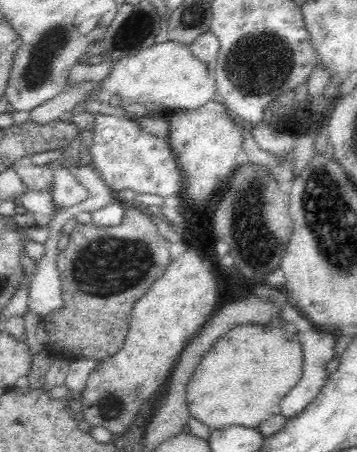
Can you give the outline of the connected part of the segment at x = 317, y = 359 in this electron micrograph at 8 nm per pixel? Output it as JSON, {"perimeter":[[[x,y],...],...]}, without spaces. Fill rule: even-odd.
{"perimeter":[[[300,327],[297,338],[302,344],[304,365],[302,378],[281,399],[279,410],[289,420],[297,417],[305,407],[319,396],[328,379],[326,364],[333,359],[333,346],[338,336],[319,327]]]}

